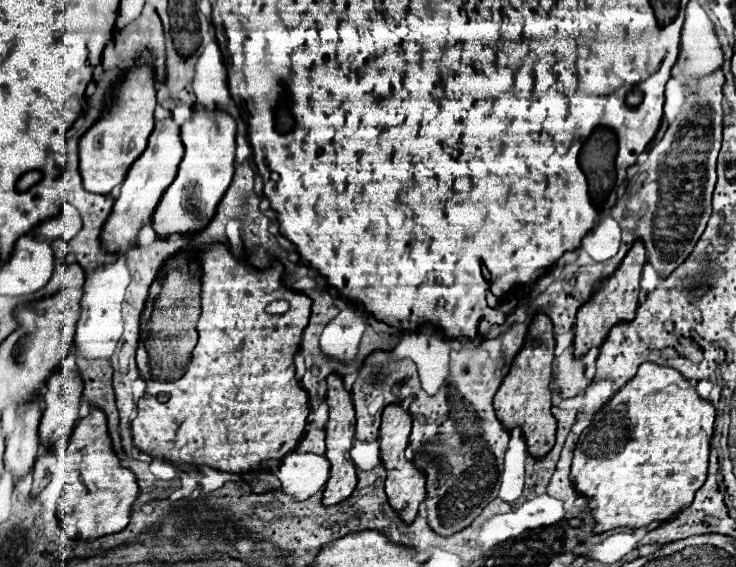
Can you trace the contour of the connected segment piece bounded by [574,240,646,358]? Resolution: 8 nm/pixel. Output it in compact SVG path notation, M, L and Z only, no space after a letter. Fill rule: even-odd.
M638 240L630 248L626 258L622 260L620 268L612 274L612 278L604 280L604 284L600 286L600 292L596 292L596 296L590 300L590 304L584 304L584 308L580 308L578 322L576 322L576 340L574 340L574 356L576 358L582 358L594 346L600 348L614 324L632 322L632 318L636 316L636 308L638 308L640 274L642 274L644 262L646 262L646 250L644 250L642 242Z

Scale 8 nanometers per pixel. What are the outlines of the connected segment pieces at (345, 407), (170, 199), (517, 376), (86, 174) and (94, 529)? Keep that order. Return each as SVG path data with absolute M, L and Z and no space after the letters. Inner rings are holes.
M328 376L326 378L328 382L328 396L326 396L326 402L330 406L330 420L328 420L328 426L326 426L326 458L330 462L330 480L324 488L324 498L322 498L322 504L324 506L334 506L334 504L340 504L342 500L346 500L354 488L356 488L356 468L350 460L350 448L352 448L352 442L354 442L354 404L352 404L352 396L344 390L344 384L338 376Z
M194 110L192 120L188 120L180 138L184 144L184 158L178 168L176 180L164 192L156 212L154 212L154 230L160 238L174 234L190 236L202 232L216 214L216 208L226 194L236 160L236 122L224 110Z
M536 316L526 344L512 362L512 368L508 376L504 378L500 390L494 396L494 410L496 418L502 422L504 430L512 432L514 428L520 428L526 440L528 454L532 458L544 458L552 446L554 446L554 434L556 434L556 418L552 416L552 362L554 362L554 332L552 322L548 322L548 316Z
M150 64L134 66L124 76L124 80L118 82L118 86L114 88L112 104L106 110L106 114L80 138L80 174L82 174L82 180L84 180L84 188L88 192L108 196L114 186L122 184L122 180L126 178L126 172L132 166L132 162L136 158L140 158L140 154L148 146L148 136L154 130L154 108L156 108L156 82L154 82L152 66Z
M92 412L78 422L68 444L70 456L70 482L60 498L60 524L68 538L96 540L106 534L122 532L130 522L130 510L138 496L134 474L120 466L118 456L112 452L104 416Z

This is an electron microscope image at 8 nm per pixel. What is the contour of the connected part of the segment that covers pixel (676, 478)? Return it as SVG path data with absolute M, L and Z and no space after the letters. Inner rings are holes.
M642 364L636 376L608 400L580 434L574 450L570 480L576 490L588 498L594 516L594 534L614 528L646 528L652 522L668 522L692 504L694 494L708 476L708 452L714 432L714 408L708 400L698 398L690 380L684 380L674 368Z

